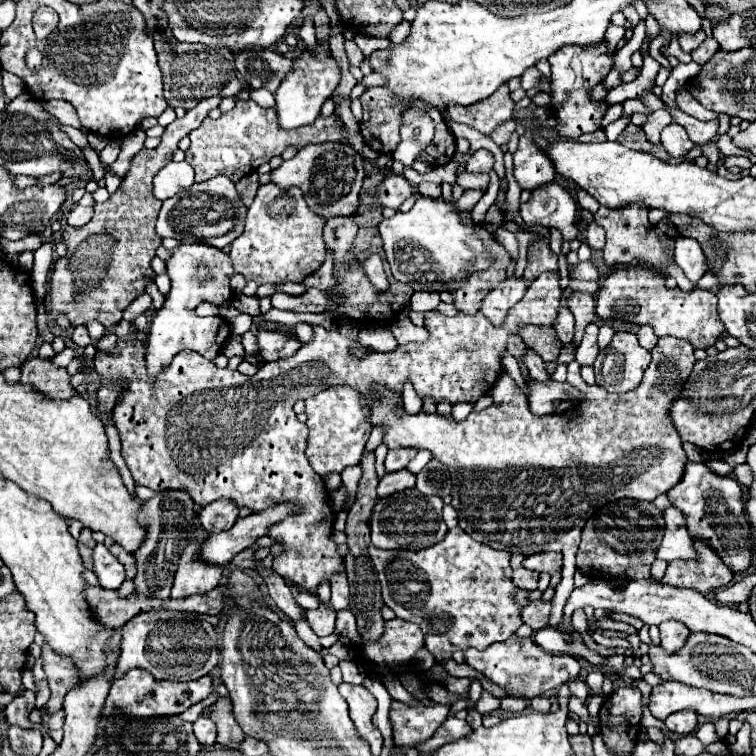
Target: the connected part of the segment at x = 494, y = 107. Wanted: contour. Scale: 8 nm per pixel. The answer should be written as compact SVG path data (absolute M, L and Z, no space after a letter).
M504 84L490 98L484 98L472 106L450 106L446 112L448 122L460 122L484 136L490 136L496 126L512 120L514 102L510 98L508 86Z

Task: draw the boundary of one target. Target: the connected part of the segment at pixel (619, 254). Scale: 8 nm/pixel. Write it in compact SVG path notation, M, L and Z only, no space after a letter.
M628 206L628 210L600 210L594 214L594 220L606 230L606 246L602 250L606 264L630 264L630 266L650 266L662 272L664 276L672 276L682 290L692 290L694 282L690 282L678 264L668 256L666 248L656 234L656 228L648 222L648 210L644 206Z

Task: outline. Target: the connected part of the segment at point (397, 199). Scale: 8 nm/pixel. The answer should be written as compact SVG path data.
M388 174L384 178L384 182L378 186L378 194L376 200L380 206L390 206L390 208L400 208L400 204L404 200L408 200L410 196L414 196L414 190L410 186L410 182L404 176L394 176Z

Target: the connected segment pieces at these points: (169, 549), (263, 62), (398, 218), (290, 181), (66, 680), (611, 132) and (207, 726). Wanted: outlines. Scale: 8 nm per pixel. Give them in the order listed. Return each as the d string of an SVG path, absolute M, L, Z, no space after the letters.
M160 490L146 500L138 512L138 524L144 526L146 536L140 548L134 552L136 558L136 594L146 594L158 600L170 598L172 580L182 556L182 550L196 538L196 502L184 490Z
M246 50L236 56L236 70L246 78L252 90L266 88L276 92L292 68L294 60L274 50Z
M418 198L408 212L396 212L392 218L384 218L378 224L378 232L384 240L386 260L390 262L396 280L412 286L412 290L452 290L456 278L476 262L480 270L488 264L484 248L472 238L472 226L460 222L460 212L452 202Z
M326 142L308 144L294 158L284 160L280 168L270 172L270 182L282 190L292 186L300 188L308 208L322 220L330 220L336 216L352 216L356 212L364 176L364 160L352 146L344 146L340 142Z
M50 644L42 646L40 658L42 658L42 668L46 672L48 686L52 692L42 712L54 714L62 708L62 700L64 700L64 694L68 692L68 686L74 686L78 682L78 668L70 656L58 654Z
M620 118L620 120L616 120L616 122L612 122L612 124L608 124L606 128L604 128L604 134L606 134L606 138L608 140L616 140L618 138L618 134L624 130L624 126L628 126L628 122L630 122L630 118Z
M200 716L194 722L194 736L202 746L212 746L216 742L216 724L210 718Z

